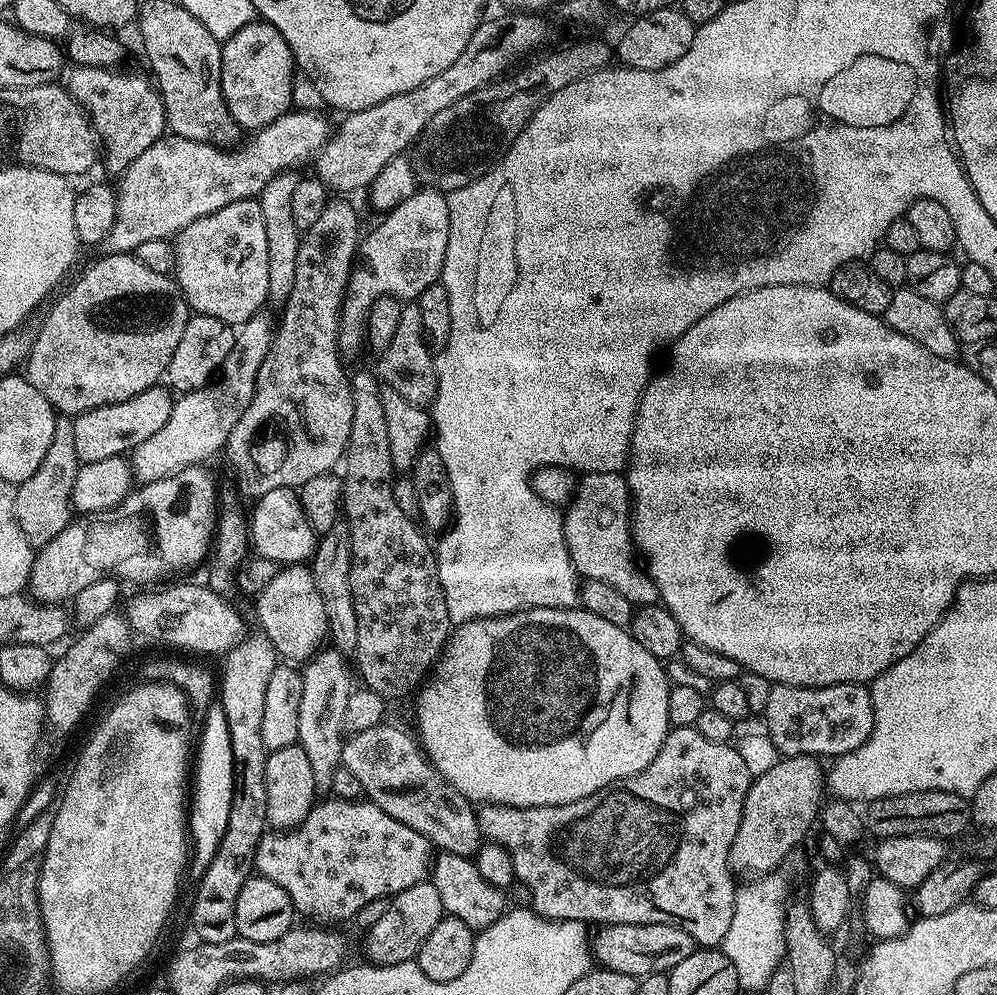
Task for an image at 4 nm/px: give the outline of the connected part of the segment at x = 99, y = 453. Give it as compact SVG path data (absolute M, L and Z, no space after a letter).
M157 386L142 390L142 394L134 394L134 398L126 398L126 402L98 406L71 417L74 446L80 463L102 462L102 458L131 453L132 449L146 442L146 438L151 438L169 420L173 403L173 393L167 387Z

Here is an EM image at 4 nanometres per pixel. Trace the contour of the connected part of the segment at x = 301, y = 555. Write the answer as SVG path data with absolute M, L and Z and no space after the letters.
M293 489L270 490L270 494L262 494L253 504L256 505L252 508L252 516L250 514L247 525L250 548L255 555L270 558L278 566L311 561L318 533L306 522L300 497Z

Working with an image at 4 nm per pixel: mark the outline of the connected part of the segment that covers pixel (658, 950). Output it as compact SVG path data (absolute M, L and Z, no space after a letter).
M606 924L597 927L590 940L590 956L599 967L637 978L667 974L697 948L686 930L665 924Z

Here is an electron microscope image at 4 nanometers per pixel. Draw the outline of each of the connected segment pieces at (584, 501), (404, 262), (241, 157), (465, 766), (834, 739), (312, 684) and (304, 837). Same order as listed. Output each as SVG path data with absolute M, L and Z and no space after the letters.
M589 472L581 475L577 485L577 496L568 505L563 517L568 553L577 573L584 580L607 582L625 598L630 598L633 606L655 605L659 601L660 595L654 582L648 577L647 571L639 563L636 565L632 561L632 552L634 556L632 491L628 488L627 475L620 472Z
M435 186L421 187L410 198L383 217L384 221L363 237L358 263L348 279L348 290L340 318L340 347L356 348L365 339L365 316L380 296L394 296L404 302L415 301L426 286L440 280L446 262L446 242L450 242L448 197Z
M289 110L264 128L255 129L248 141L245 139L235 146L194 142L190 138L171 134L161 136L158 142L154 142L154 146L150 146L150 150L142 150L142 154L138 154L138 158L134 158L134 162L130 162L130 166L119 177L116 222L104 240L103 247L112 254L132 254L138 246L142 246L142 242L150 242L153 238L167 240L175 237L177 232L190 226L190 222L198 222L198 218L206 218L206 214L214 214L214 210L230 206L230 202L259 197L260 191L276 176L291 173L296 170L292 168L302 167L307 160L308 163L315 161L328 145L330 129L324 114L320 110Z
M583 606L575 608L525 608L522 612L509 612L489 618L474 618L470 623L461 624L451 633L439 659L434 665L430 679L419 689L420 720L419 743L428 760L471 802L505 804L515 808L537 808L569 804L578 798L586 798L603 788L609 788L617 780L638 774L654 762L662 742L666 742L670 725L668 723L668 689L670 679L664 673L665 665L646 646L632 637L631 631L622 626L598 618L598 614L587 612Z
M773 684L762 719L768 723L767 736L784 756L845 756L862 746L862 742L866 742L866 738L872 733L872 693L862 684L835 684L825 688Z
M324 646L302 668L302 703L298 706L298 743L302 750L306 750L306 758L310 758L310 767L314 769L314 782L318 786L331 785L334 770L341 767L343 758L343 746L346 739L344 726L346 702L350 702L350 694L354 690L353 669L350 664L350 669L348 669L348 664L344 660L347 660L345 653L336 651L332 646Z
M339 798L321 799L312 805L307 818L287 830L268 830L256 847L255 871L270 878L290 894L290 902L305 921L320 926L331 925L331 920L351 921L366 906L378 898L397 896L415 884L429 879L434 859L434 847L418 830L395 821L384 810L372 804L367 798L341 800Z

